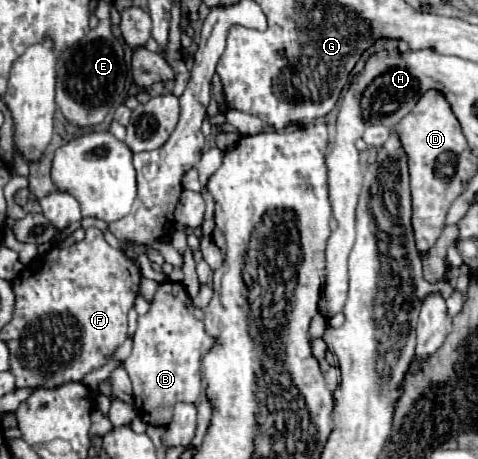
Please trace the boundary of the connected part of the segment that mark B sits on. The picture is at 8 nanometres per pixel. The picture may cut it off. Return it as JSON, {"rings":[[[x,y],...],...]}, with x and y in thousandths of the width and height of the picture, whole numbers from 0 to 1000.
{"rings":[[[335,617],[314,678],[289,691],[280,756],[259,786],[259,804],[280,839],[280,882],[289,908],[310,926],[347,930],[360,913],[368,878],[406,878],[423,852],[423,773],[448,752],[448,739],[427,721],[427,704],[406,691],[402,656],[381,617]]]}

